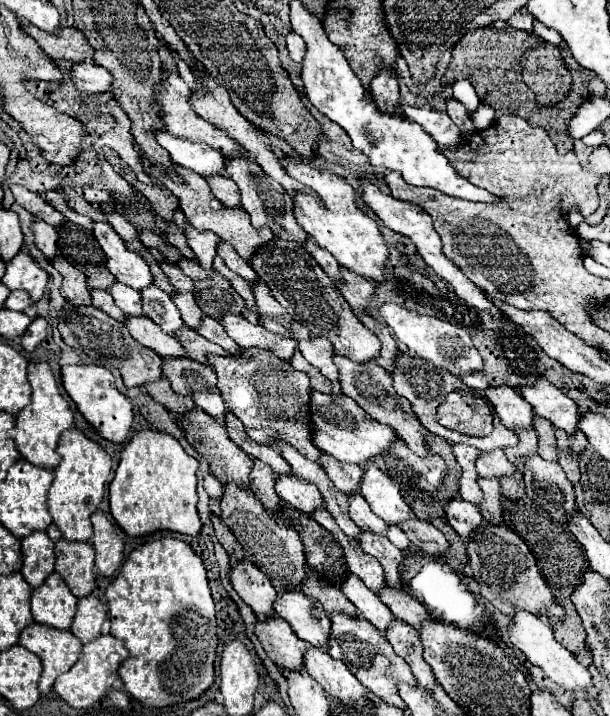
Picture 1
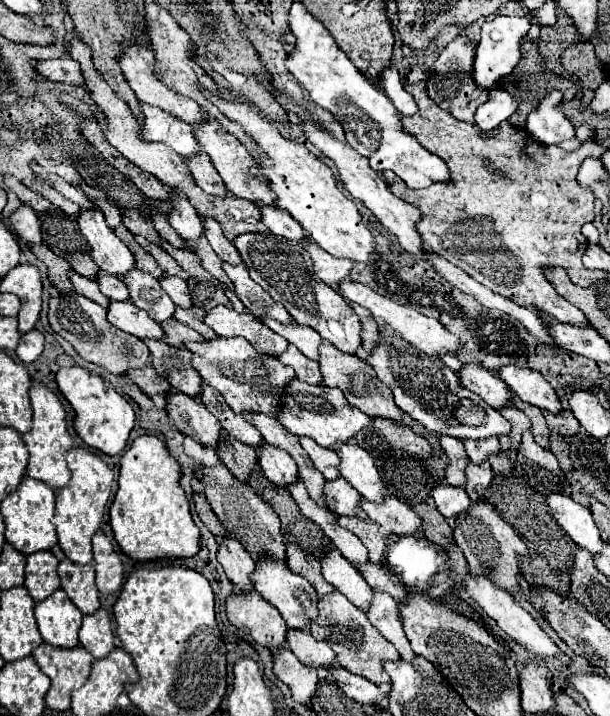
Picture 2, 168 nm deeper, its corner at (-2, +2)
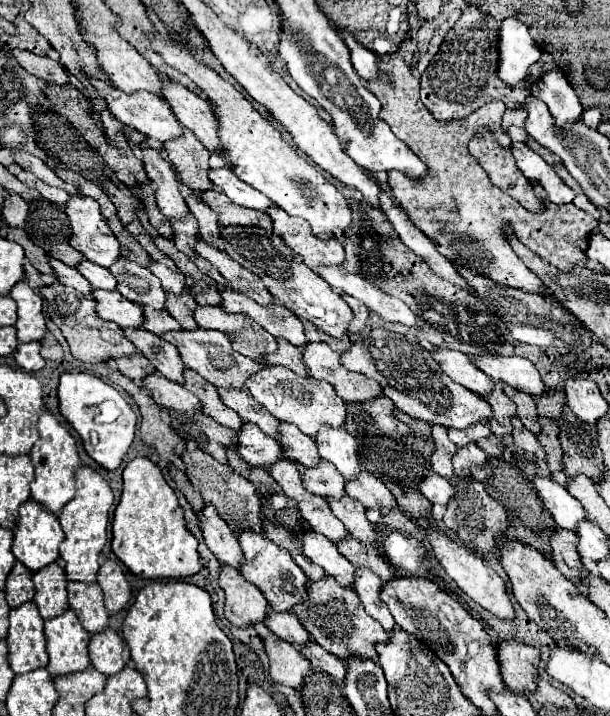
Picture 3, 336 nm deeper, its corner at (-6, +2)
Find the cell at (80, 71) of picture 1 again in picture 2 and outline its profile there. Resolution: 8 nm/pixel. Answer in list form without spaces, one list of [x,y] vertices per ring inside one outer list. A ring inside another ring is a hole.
[[[68,56],[58,58],[58,60],[42,60],[36,64],[36,70],[52,80],[52,82],[62,82],[62,84],[72,84],[72,86],[84,86],[84,76],[80,70],[80,64],[76,60],[70,60]]]

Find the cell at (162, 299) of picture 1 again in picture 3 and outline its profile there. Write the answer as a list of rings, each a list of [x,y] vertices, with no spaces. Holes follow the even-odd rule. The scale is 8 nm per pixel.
[[[120,256],[108,270],[112,272],[112,276],[118,282],[116,290],[126,300],[142,304],[142,306],[146,304],[156,310],[164,308],[164,302],[166,302],[164,290],[162,290],[158,278],[154,274],[150,274],[148,268],[138,266],[136,262]]]

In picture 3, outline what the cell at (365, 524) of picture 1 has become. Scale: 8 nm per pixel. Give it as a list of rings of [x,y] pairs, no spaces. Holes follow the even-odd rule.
[[[320,460],[314,468],[302,470],[302,486],[318,496],[330,496],[330,498],[344,496],[344,478],[326,460]]]

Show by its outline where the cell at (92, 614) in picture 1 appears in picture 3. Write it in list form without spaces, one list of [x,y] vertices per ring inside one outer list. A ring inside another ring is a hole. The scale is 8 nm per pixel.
[[[106,628],[102,634],[94,634],[88,644],[92,666],[102,672],[106,678],[118,674],[126,662],[124,662],[124,642],[122,638],[112,630]]]

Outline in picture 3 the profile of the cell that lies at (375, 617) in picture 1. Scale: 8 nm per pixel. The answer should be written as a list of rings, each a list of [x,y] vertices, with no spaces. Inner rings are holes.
[[[304,532],[300,534],[300,542],[302,542],[302,550],[304,554],[318,566],[324,568],[326,574],[334,576],[338,580],[338,584],[342,586],[352,586],[354,582],[354,564],[350,564],[334,546],[334,542],[330,542],[326,536],[318,534],[318,532]]]

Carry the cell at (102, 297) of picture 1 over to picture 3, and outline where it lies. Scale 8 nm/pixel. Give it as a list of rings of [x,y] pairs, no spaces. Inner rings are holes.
[[[50,258],[48,264],[52,266],[52,270],[54,270],[54,274],[56,274],[56,278],[58,278],[60,284],[72,286],[78,292],[82,292],[84,296],[90,296],[90,290],[92,290],[90,288],[90,282],[86,282],[86,278],[82,278],[82,274],[78,274],[78,270],[74,270],[74,268],[70,268],[64,262],[54,260],[54,258]]]

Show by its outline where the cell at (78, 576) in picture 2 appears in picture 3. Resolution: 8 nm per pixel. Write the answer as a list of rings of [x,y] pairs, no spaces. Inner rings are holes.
[[[68,582],[68,602],[88,634],[98,634],[108,626],[110,612],[104,608],[104,594],[96,582]]]

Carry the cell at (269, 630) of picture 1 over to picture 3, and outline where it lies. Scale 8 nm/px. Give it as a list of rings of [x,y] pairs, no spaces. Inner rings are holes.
[[[222,564],[218,584],[226,594],[224,614],[234,626],[264,622],[268,602],[252,582],[246,582],[240,576],[240,570]]]

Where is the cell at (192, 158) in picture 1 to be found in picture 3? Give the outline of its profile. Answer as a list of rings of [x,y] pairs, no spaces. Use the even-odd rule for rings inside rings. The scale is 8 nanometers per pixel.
[[[86,76],[86,78],[98,90],[98,94],[104,98],[104,102],[106,102],[108,110],[112,112],[112,116],[116,120],[120,120],[124,126],[134,128],[140,134],[144,134],[148,138],[154,138],[154,140],[160,140],[160,142],[168,142],[170,138],[178,138],[178,134],[182,134],[182,126],[178,124],[174,114],[170,114],[170,108],[166,106],[166,102],[162,102],[162,98],[158,98],[156,94],[146,92],[146,90],[138,90],[134,94],[126,94],[126,92],[122,92],[118,88],[108,86],[106,82],[102,82],[98,78],[92,78],[92,76]]]

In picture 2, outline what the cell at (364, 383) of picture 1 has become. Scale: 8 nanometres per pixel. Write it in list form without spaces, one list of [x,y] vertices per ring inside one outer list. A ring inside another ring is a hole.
[[[324,342],[320,346],[320,372],[324,378],[324,386],[332,386],[332,388],[340,388],[346,396],[346,400],[356,406],[358,410],[366,412],[372,418],[386,418],[398,424],[406,422],[406,414],[396,406],[394,398],[392,398],[392,390],[378,380],[376,372],[372,370],[370,364],[366,364],[364,360],[360,360],[358,356],[350,356],[340,352],[338,348],[334,348],[330,342]]]

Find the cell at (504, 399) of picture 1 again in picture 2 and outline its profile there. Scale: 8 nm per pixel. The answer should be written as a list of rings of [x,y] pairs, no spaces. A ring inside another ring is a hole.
[[[464,364],[464,368],[458,374],[460,384],[468,388],[470,392],[478,394],[486,404],[490,404],[496,410],[502,410],[504,406],[510,406],[512,392],[508,390],[506,382],[500,380],[494,372],[488,372],[480,366]]]

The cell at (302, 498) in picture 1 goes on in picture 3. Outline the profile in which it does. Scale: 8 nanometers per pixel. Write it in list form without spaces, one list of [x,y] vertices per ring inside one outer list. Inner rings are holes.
[[[244,422],[236,432],[236,452],[248,464],[262,468],[270,468],[272,462],[282,460],[282,450],[278,442],[250,422]]]

